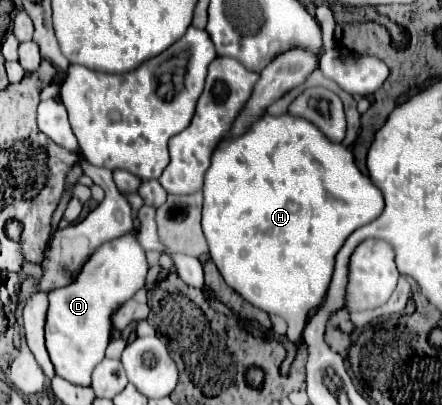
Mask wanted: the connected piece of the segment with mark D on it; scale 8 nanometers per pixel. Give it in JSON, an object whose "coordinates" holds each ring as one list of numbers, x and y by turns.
{"coordinates":[[132,229,96,249,84,263,76,279,60,289,48,293,46,313,46,349,50,353,56,375,76,385,90,385,94,367,104,359,110,341,112,313,134,297,146,283,146,255,136,239,138,231]]}

